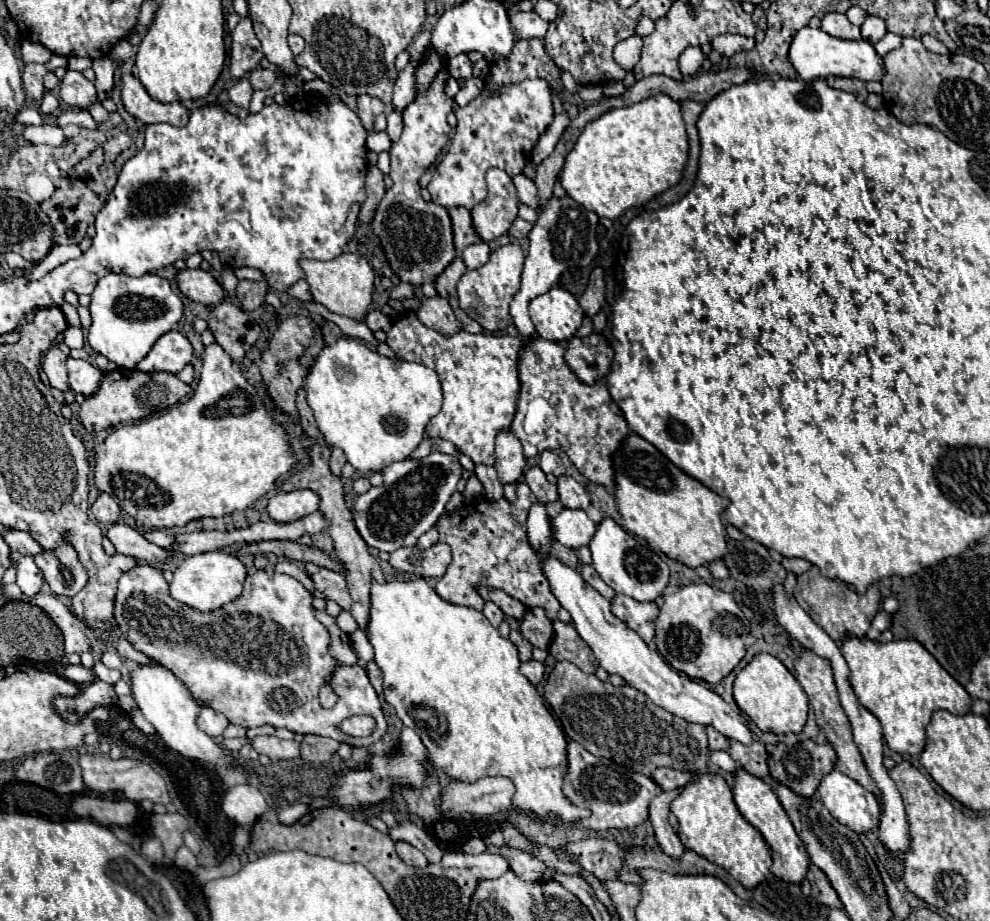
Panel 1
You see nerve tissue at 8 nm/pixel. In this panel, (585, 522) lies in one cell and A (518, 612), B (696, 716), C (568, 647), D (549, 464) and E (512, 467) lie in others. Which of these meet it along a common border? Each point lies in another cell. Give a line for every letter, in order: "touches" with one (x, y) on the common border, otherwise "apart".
A: apart
B: touches (552, 529)
C: apart
D: apart
E: apart

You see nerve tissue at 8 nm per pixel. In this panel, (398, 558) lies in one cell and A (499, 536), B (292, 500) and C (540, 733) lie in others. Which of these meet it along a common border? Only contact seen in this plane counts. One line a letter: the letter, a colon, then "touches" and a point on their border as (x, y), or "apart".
A: touches (451, 558)
B: apart
C: touches (421, 577)

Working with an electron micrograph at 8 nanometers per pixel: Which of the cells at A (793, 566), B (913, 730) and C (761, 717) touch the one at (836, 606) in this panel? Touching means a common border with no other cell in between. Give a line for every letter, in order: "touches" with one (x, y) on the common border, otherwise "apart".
A: touches (804, 572)
B: touches (852, 636)
C: apart

